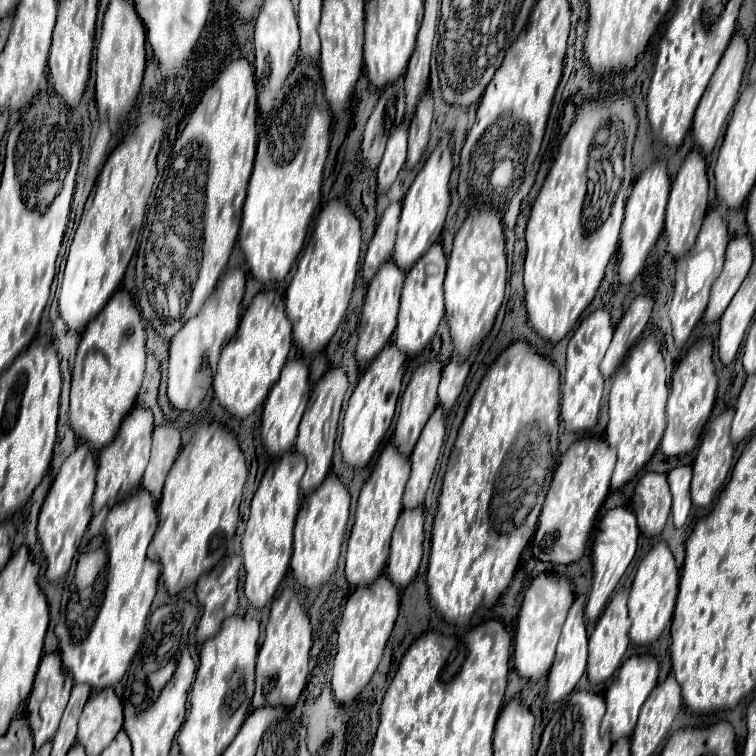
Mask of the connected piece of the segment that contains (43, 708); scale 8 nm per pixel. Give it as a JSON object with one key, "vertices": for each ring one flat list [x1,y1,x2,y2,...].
{"vertices":[[59,653,43,655,26,703,27,715,38,714,41,718,39,731,32,731,35,751,38,751,45,741,53,739,63,709,67,705,71,687,73,679,63,671]]}

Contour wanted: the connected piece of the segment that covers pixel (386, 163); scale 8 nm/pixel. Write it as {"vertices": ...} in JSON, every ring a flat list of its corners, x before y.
{"vertices":[[399,125,395,133,389,137,385,155,377,167,377,191,385,193,389,185,395,181,397,173,405,165,407,159,407,125]]}

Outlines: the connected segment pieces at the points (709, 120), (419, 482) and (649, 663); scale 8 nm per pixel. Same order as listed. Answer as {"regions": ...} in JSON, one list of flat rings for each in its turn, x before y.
{"regions":[[[737,31,729,43,729,47,725,49,721,61,719,61,719,67,717,71,713,73,701,101,699,101,699,107,695,111,695,119,693,119,693,137,695,137,695,143,701,147,703,153,711,153,721,131,723,131,723,125,727,121,727,115,731,113,735,101,737,101,737,95,739,95,739,87,741,87,741,79,743,79,743,73,745,73,745,67,747,67,747,55,749,55,749,49,747,49,747,41,743,37,741,31]],[[437,405,437,409,433,411,427,425,423,427,421,437,419,437,411,457,409,457,411,459,411,477,407,481,405,495,403,495,403,507,405,509,413,509,413,507,419,507,423,503,425,491,431,483,433,469,435,469,439,453,441,453,443,437,445,437,443,409,441,409,441,405]],[[631,655,615,673,605,693,605,703,607,703,605,717,611,721,611,739,613,741,617,741,619,737,629,737,633,733,639,709,645,703,651,689,657,685,657,671,659,671,659,663,653,655]]]}

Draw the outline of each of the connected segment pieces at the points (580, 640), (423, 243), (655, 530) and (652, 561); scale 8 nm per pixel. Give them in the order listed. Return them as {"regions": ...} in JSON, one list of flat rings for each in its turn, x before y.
{"regions":[[[577,595,561,629,557,655,549,671,549,681,547,681,549,701,565,699,575,689,581,675,585,673,587,631,583,623,583,609,585,609,585,595]],[[451,133,441,137,439,145,427,157,427,161,423,163,421,171,417,173,413,185,409,187,409,191,403,199,403,211,401,211,401,221,399,221,399,229,397,229,397,243,395,243,395,251,393,251,393,261,405,273,429,249,429,245,433,245,441,235,445,215,447,215,447,209,451,203,449,177,453,171,453,159,451,159,449,145,451,145]],[[645,473,635,485,631,507,637,517,639,531,647,537,659,535,671,511,667,477,663,473]],[[659,541,641,561,629,595,629,619,631,619,629,637,635,645,649,645,659,639,663,629,671,623,677,591,679,591,679,571,675,559,667,543]]]}

